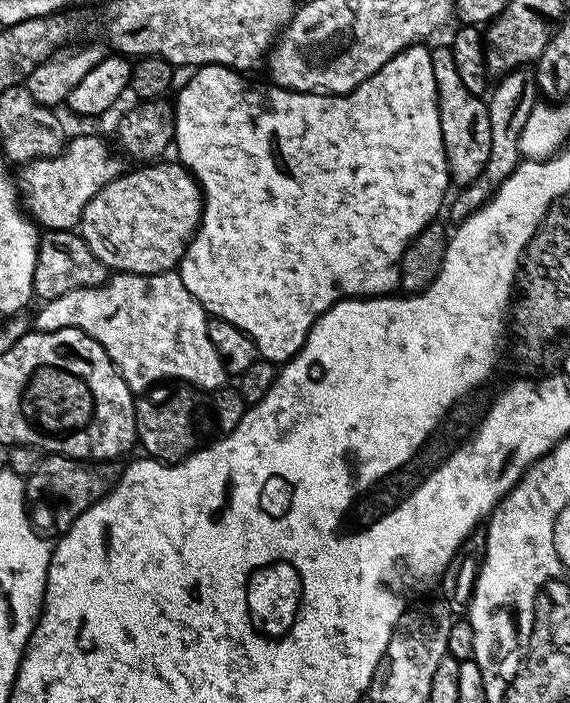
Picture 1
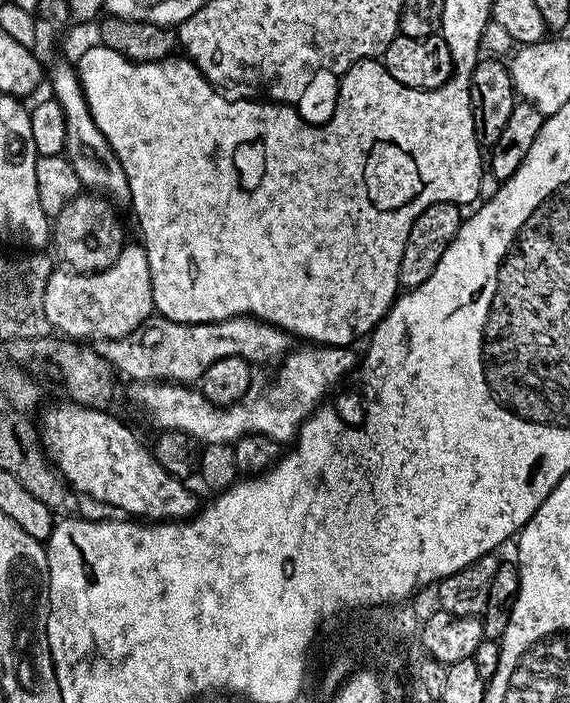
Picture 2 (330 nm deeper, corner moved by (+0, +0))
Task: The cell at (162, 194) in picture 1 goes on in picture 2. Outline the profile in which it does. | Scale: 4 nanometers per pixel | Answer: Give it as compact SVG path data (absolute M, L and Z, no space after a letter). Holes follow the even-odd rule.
M125 243L116 261L100 272L54 270L46 282L44 305L49 325L75 341L121 340L132 335L154 312L146 250L139 243Z

